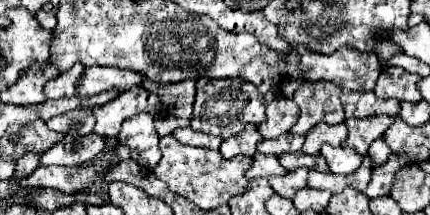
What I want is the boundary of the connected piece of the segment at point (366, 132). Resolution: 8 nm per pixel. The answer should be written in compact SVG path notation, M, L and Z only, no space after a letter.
M378 115L370 119L346 119L348 125L348 139L342 143L346 147L356 149L356 153L364 155L370 147L370 143L384 135L384 131L392 125L394 117Z

